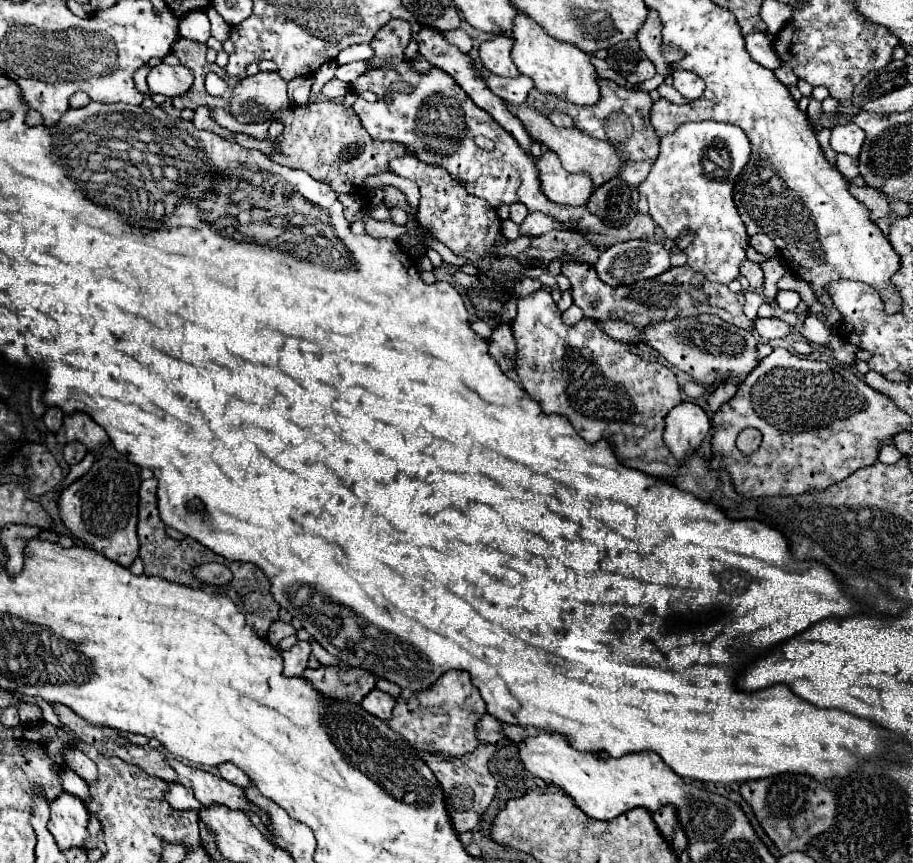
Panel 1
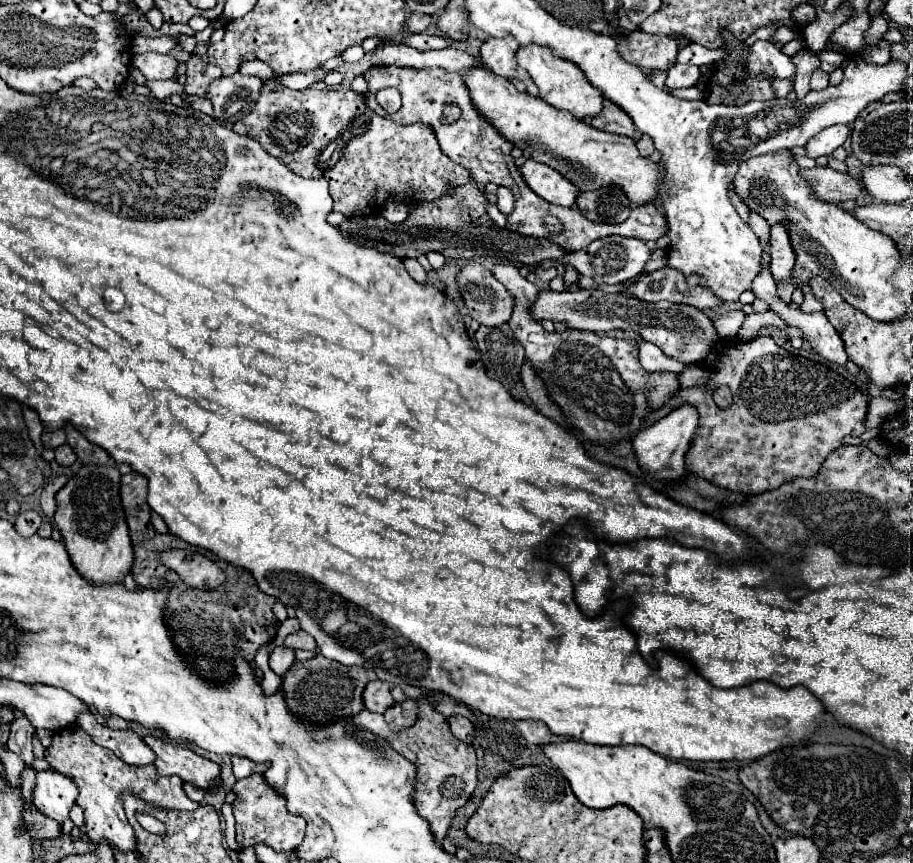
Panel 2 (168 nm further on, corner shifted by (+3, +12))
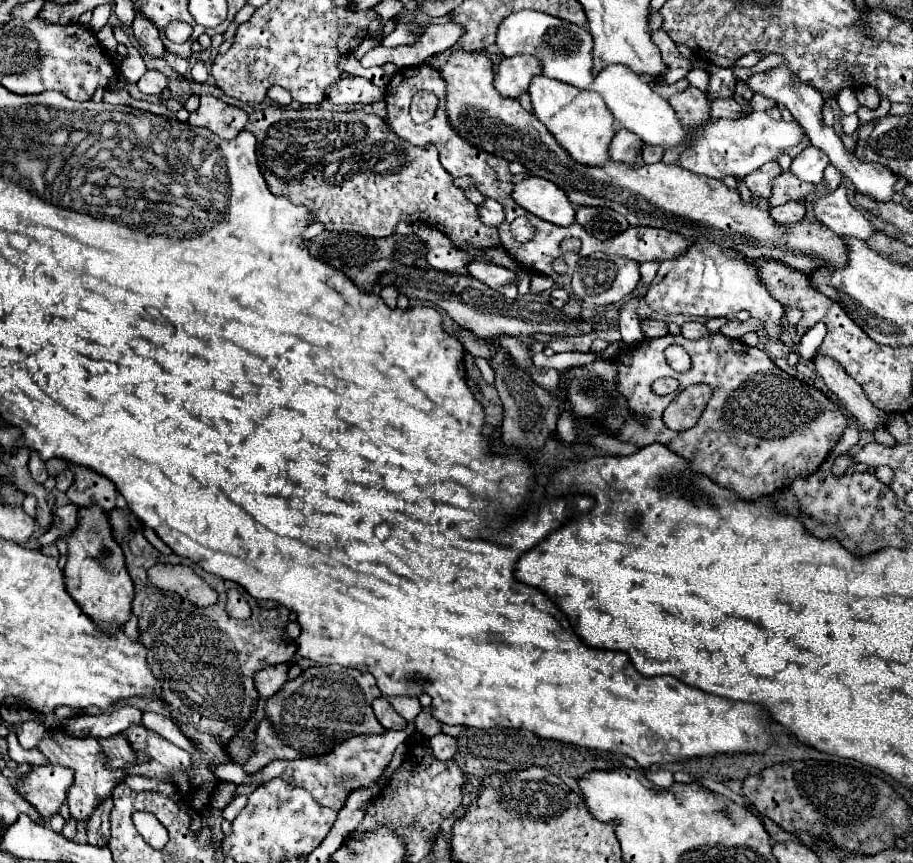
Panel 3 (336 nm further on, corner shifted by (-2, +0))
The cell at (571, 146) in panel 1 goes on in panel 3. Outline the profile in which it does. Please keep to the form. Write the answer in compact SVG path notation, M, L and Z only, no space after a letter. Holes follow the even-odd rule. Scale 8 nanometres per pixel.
M456 51L438 71L448 81L446 113L450 125L458 129L462 137L492 155L522 163L530 175L556 183L576 207L604 205L622 213L630 225L662 227L674 233L678 231L686 239L714 239L750 257L780 259L806 275L824 265L842 267L846 263L846 245L842 237L828 231L828 227L808 221L800 221L792 227L776 227L766 209L744 205L738 191L728 189L718 179L708 179L666 163L644 167L616 163L614 159L608 159L604 165L576 163L534 113L522 109L518 99L502 97L494 89L492 61L484 53Z

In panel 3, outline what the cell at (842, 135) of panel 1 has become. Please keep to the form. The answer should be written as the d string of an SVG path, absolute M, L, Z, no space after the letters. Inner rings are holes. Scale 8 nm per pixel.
M806 147L794 161L792 161L792 167L790 171L802 179L802 181L808 181L808 183L816 183L820 185L824 179L822 179L822 173L824 169L830 165L830 159L828 155L824 155L824 151L820 151L818 147Z

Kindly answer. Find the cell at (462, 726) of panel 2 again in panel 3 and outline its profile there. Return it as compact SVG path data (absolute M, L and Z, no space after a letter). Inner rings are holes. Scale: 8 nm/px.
M434 735L430 739L430 745L432 745L432 753L438 757L438 759L452 759L458 751L458 739L452 737L452 735Z

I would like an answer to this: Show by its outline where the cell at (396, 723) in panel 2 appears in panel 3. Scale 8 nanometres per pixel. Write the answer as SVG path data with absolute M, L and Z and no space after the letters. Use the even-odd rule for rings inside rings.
M409 722L406 729L400 731L384 731L382 735L358 735L358 737L350 737L344 743L336 745L336 751L328 753L328 755L320 755L314 759L294 759L294 761L272 761L270 765L266 765L264 769L260 769L258 773L250 775L242 769L242 765L220 765L220 775L240 775L240 785L260 785L266 783L274 777L282 777L282 779L298 779L300 787L304 787L320 805L330 807L334 811L340 811L340 807L344 805L346 797L350 791L358 789L358 787L366 787L372 781L376 781L384 767L390 763L394 751L398 745L402 745L408 737L415 733L416 727L413 722Z

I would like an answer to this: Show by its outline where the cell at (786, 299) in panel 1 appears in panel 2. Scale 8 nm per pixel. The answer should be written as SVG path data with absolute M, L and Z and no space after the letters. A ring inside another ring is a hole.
M771 225L771 273L775 281L785 281L791 275L795 263L795 251L789 241L787 225Z

